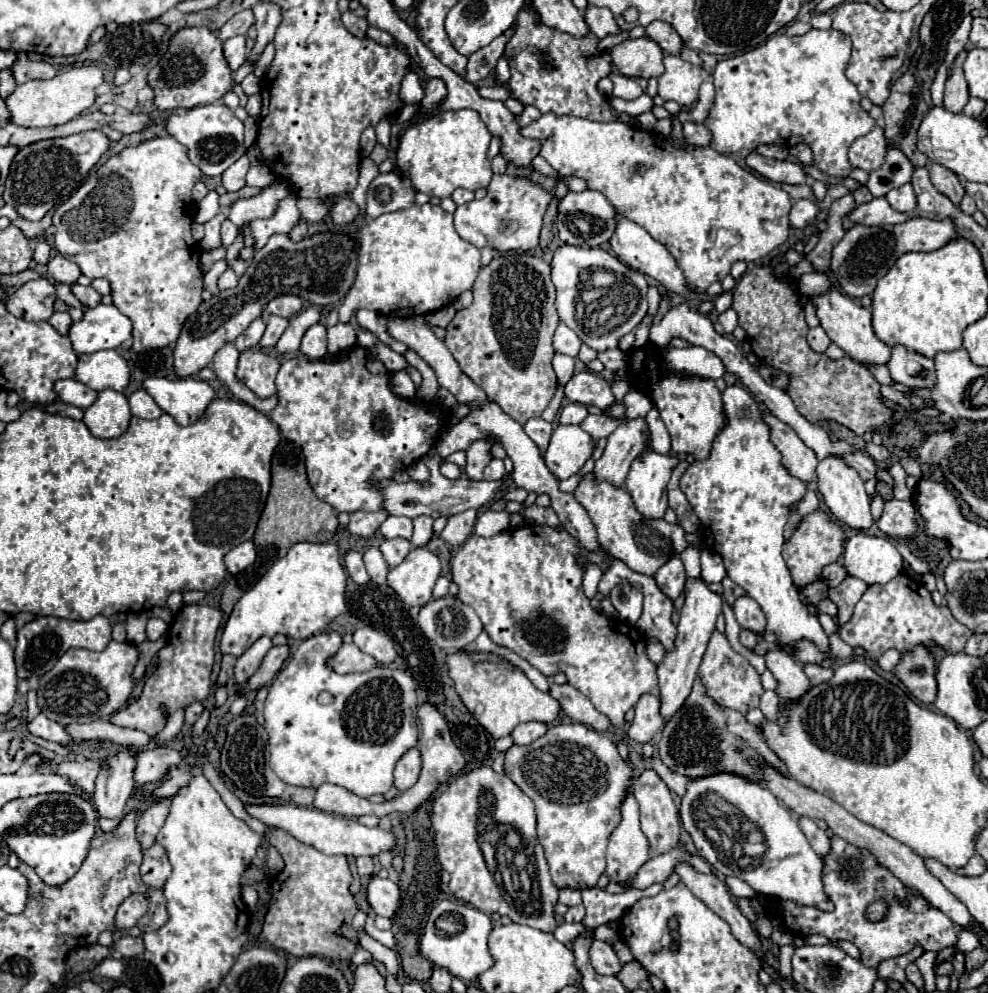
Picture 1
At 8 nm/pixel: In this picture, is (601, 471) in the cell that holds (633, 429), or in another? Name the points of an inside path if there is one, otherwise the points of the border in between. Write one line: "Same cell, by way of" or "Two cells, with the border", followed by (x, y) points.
Same cell, by way of (612, 443), (604, 470)

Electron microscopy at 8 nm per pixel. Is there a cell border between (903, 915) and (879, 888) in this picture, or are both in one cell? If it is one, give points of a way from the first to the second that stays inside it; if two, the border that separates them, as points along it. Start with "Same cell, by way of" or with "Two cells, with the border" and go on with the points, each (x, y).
Same cell, by way of (894, 903)

